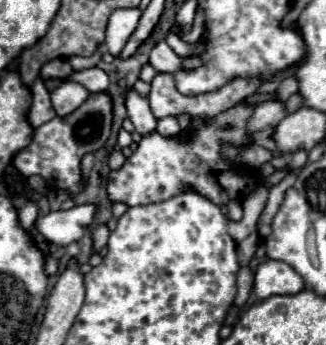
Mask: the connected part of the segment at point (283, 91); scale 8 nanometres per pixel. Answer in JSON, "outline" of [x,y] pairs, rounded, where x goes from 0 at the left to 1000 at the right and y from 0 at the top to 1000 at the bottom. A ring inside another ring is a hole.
{"outline":[[[880,223],[880,229],[856,246],[844,281],[856,281],[862,293],[880,293],[887,275],[899,275],[911,258],[917,258],[917,235],[905,235],[905,223]]]}

